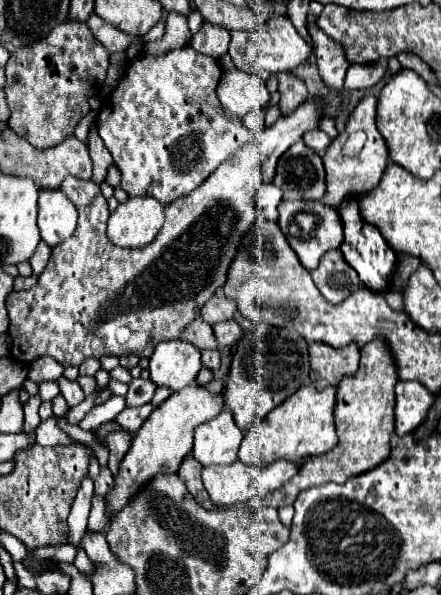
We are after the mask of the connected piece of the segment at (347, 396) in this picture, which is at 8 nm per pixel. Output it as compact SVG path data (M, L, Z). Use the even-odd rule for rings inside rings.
M375 337L361 349L361 361L359 369L353 375L345 375L343 381L339 383L337 389L337 405L335 405L335 427L339 435L339 443L333 451L323 453L315 459L307 459L299 473L273 491L271 495L263 499L251 499L251 507L285 507L293 505L297 495L303 489L309 489L313 485L323 485L327 481L335 483L345 483L349 477L359 475L361 471L373 469L379 461L387 459L389 453L389 439L395 431L395 385L399 383L399 373L397 373L397 363L387 347L387 341L383 337Z

